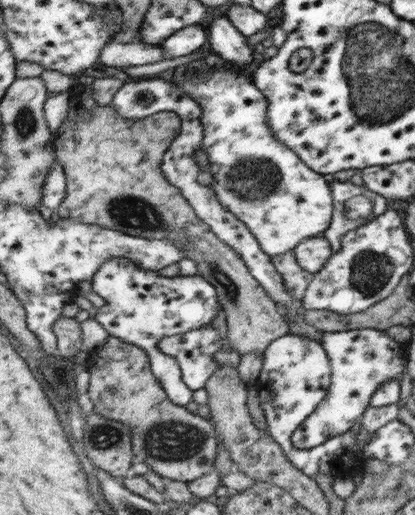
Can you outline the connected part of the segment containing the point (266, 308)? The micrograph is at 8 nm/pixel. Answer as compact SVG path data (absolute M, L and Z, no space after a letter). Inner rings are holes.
M78 87L68 98L67 117L55 130L55 155L57 156L66 185L63 201L58 205L57 215L63 219L83 219L82 223L98 224L99 227L120 231L127 235L143 236L145 239L168 239L184 251L184 257L192 259L196 264L196 274L214 287L218 304L225 317L227 337L224 343L237 352L245 354L262 354L268 346L279 337L290 333L289 326L277 310L274 300L265 292L258 280L250 274L229 245L223 243L203 223L186 198L171 183L163 179L159 173L162 155L172 139L180 130L180 121L175 113L161 111L147 117L126 120L117 115L114 105L109 103L100 106L86 87Z

